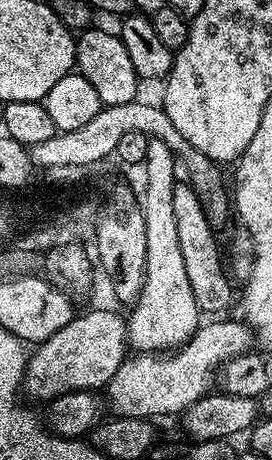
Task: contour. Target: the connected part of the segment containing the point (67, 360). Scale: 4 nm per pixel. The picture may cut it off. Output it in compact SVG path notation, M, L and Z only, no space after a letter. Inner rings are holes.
M88 310L85 314L77 313L66 328L54 332L50 340L33 350L36 351L31 351L23 385L30 397L51 400L75 390L96 392L99 386L107 387L129 353L128 327L125 319L112 310Z

